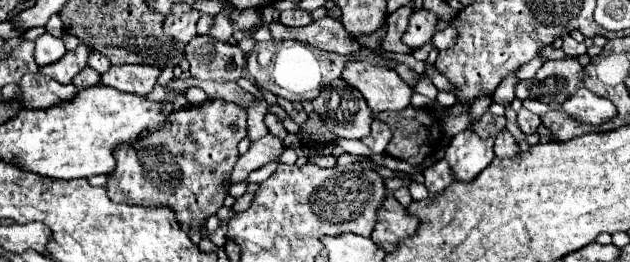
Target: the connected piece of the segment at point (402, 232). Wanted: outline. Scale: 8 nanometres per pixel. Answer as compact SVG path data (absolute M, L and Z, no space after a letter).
M388 194L380 208L376 210L376 224L370 234L374 242L400 242L404 238L414 236L418 228L418 218L404 212L404 208L398 204L398 200Z

